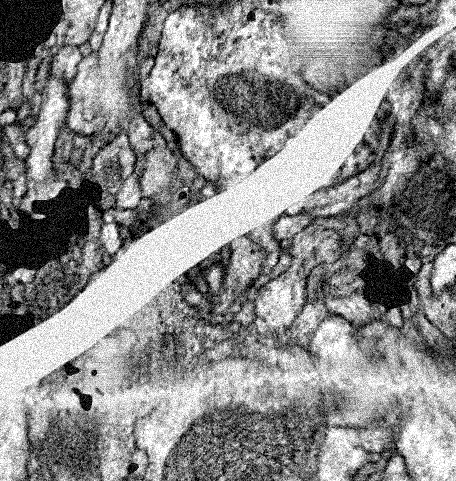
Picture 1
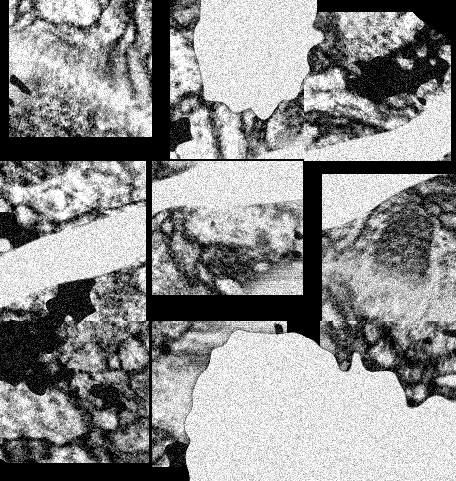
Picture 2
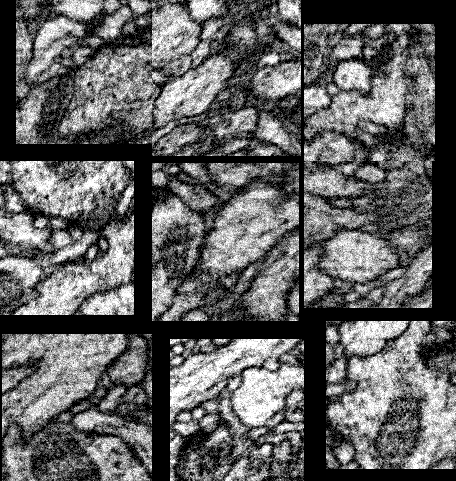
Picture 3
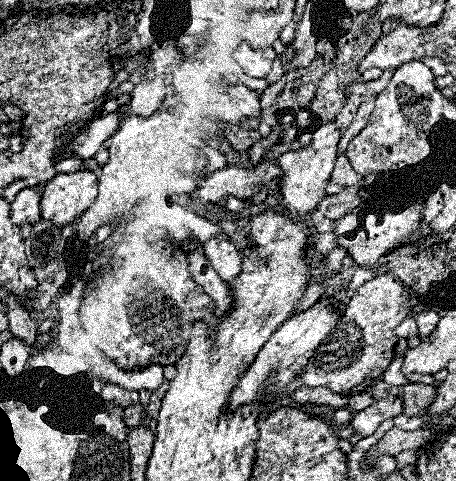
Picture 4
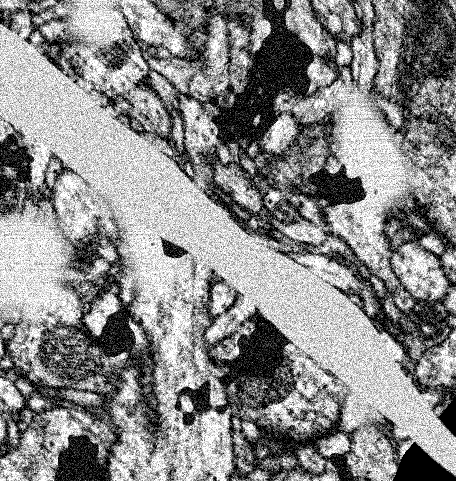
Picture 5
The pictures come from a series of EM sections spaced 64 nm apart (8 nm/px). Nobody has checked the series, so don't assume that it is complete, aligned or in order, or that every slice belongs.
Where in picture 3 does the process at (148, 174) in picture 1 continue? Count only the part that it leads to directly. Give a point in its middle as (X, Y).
(286, 79)

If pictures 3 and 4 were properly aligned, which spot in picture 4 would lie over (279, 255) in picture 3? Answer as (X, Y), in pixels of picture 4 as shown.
(251, 350)

